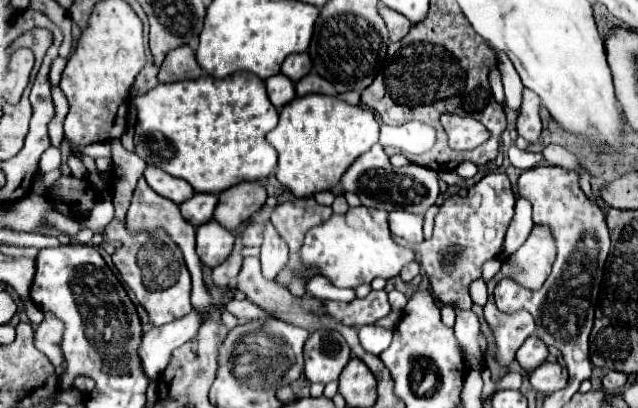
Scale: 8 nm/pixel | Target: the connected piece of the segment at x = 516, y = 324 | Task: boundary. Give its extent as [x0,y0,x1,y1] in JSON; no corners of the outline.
[484,264,534,366]

